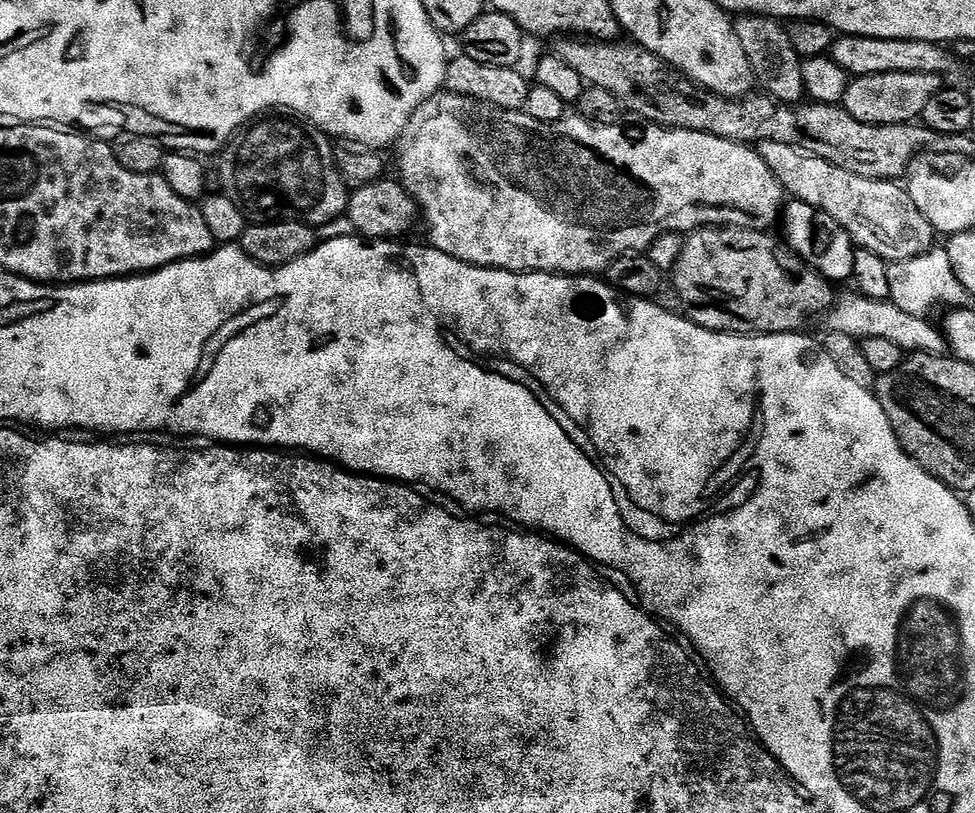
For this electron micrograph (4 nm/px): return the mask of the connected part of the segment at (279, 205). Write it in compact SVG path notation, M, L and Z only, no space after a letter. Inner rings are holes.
M284 114L253 119L243 131L228 141L218 159L223 187L234 194L245 213L252 215L253 212L256 215L253 217L278 220L283 214L293 220L303 220L305 224L319 226L347 213L350 188L336 165L333 141L328 133L320 131L314 124L289 118Z

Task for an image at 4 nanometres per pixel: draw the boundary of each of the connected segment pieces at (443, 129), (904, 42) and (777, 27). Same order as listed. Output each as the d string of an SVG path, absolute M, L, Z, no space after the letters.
M441 90L425 100L414 116L414 127L403 141L405 144L404 153L400 156L399 179L420 207L422 228L424 224L425 230L428 231L427 243L440 252L450 254L450 258L476 264L479 268L500 268L503 272L555 272L565 276L604 274L619 256L647 253L654 238L658 238L664 232L691 234L698 228L709 226L753 228L759 232L775 229L774 226L776 224L777 227L786 203L783 185L774 176L770 166L762 162L755 147L711 136L705 132L685 128L663 128L660 124L647 122L621 122L614 126L602 126L591 124L579 114L569 115L558 122L538 122L538 118L530 118L530 114L521 109L494 106L490 102L482 102L472 96L463 96L447 90Z
M841 35L832 44L832 60L838 62L849 77L866 74L934 74L947 78L958 65L958 59L945 45L906 38L866 38Z
M740 14L735 17L736 33L750 58L755 83L760 84L767 95L773 96L781 104L799 104L805 99L804 79L802 78L802 57L794 50L790 34L785 25L773 16Z

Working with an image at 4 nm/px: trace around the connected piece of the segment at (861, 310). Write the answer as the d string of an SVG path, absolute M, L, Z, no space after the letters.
M859 294L852 296L841 295L836 303L826 313L826 326L828 332L850 334L855 340L865 341L870 338L886 338L896 343L906 354L913 352L931 352L940 354L945 351L946 337L939 327L931 324L928 316L915 316L906 314L899 306L894 306L890 299L879 300L868 298Z

